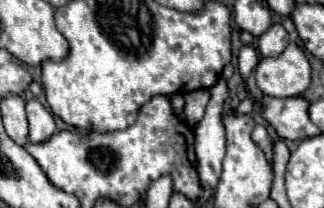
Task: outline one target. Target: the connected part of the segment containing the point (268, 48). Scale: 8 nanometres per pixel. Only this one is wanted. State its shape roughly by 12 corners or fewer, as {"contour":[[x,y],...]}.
{"contour":[[275,23],[259,37],[263,57],[277,57],[289,43],[287,31]]}

